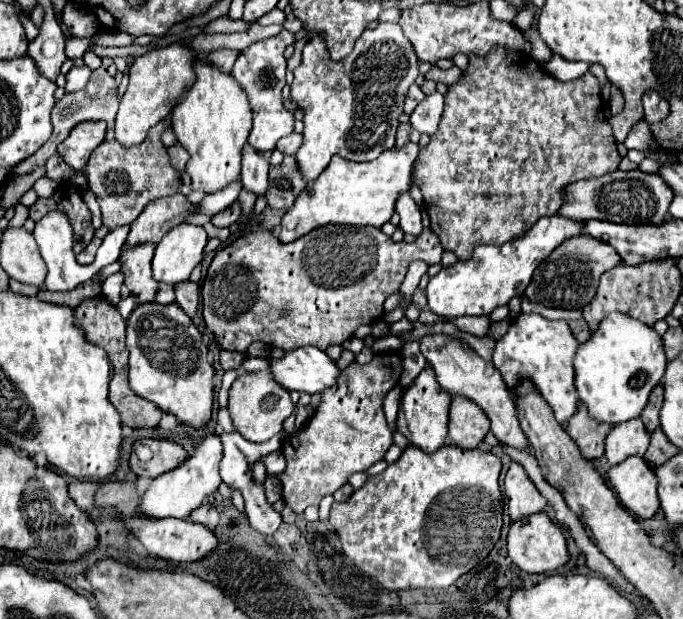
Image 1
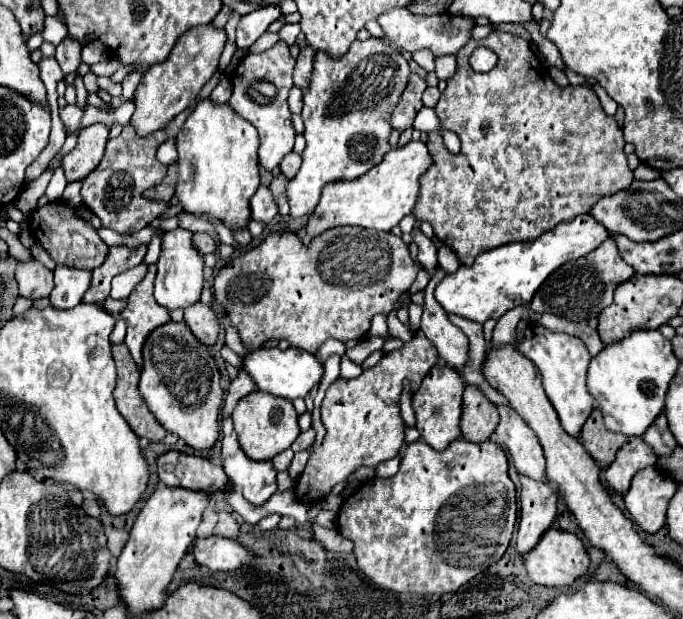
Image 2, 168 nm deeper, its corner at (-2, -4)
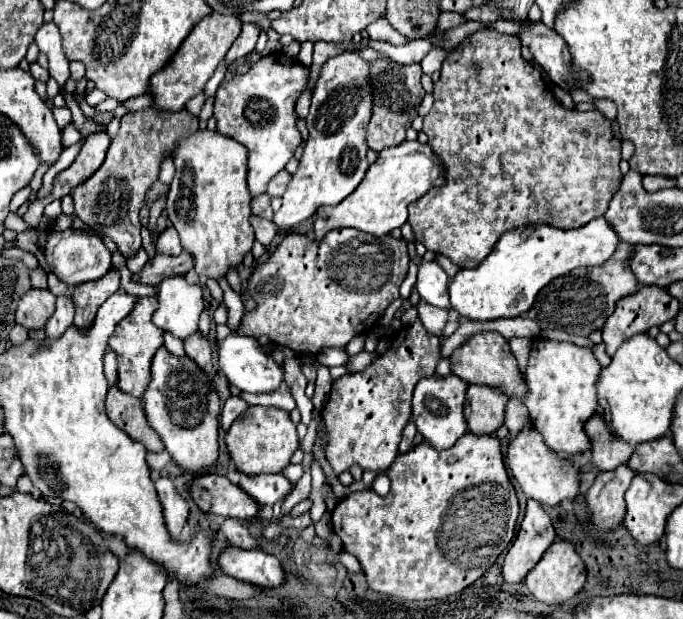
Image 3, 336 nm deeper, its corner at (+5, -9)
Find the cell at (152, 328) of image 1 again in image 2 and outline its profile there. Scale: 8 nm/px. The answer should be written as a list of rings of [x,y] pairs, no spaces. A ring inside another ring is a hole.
[[[166,323],[154,329],[144,343],[144,369],[140,373],[140,395],[152,415],[168,433],[176,433],[188,447],[204,451],[220,437],[218,413],[224,401],[220,371],[208,347],[204,347],[186,323]]]

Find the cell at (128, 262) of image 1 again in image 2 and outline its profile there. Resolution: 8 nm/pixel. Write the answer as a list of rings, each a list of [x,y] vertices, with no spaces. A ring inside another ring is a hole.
[[[150,265],[144,281],[130,293],[126,307],[120,311],[128,325],[126,333],[126,347],[136,361],[138,367],[142,367],[142,347],[144,339],[160,325],[170,321],[170,315],[164,307],[160,307],[154,301],[154,277],[156,277],[156,267]]]

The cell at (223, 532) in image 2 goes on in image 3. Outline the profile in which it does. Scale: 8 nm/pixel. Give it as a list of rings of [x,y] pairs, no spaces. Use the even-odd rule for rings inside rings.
[[[225,518],[225,522],[221,524],[219,530],[225,534],[225,538],[231,546],[237,546],[237,548],[243,548],[243,550],[253,550],[257,546],[255,538],[251,538],[251,532],[239,520]]]

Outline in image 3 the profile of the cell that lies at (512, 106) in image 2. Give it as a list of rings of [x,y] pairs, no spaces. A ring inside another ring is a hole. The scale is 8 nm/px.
[[[495,30],[475,32],[471,36],[471,42],[465,48],[453,50],[447,56],[447,60],[443,62],[441,78],[437,80],[437,84],[433,88],[433,96],[435,96],[435,102],[433,102],[431,112],[425,116],[423,132],[429,138],[427,144],[433,148],[433,152],[441,158],[441,162],[445,166],[445,184],[429,190],[425,196],[411,202],[409,204],[409,220],[407,220],[413,228],[415,240],[421,242],[427,250],[447,256],[459,268],[475,268],[493,250],[499,236],[507,230],[527,226],[527,224],[549,224],[555,228],[579,228],[579,226],[585,226],[589,220],[605,214],[605,208],[607,208],[609,200],[613,198],[613,194],[617,192],[621,178],[623,178],[623,174],[619,172],[621,140],[613,136],[611,120],[607,120],[599,110],[579,112],[579,110],[565,108],[561,102],[557,102],[555,96],[551,94],[551,90],[547,88],[547,84],[543,82],[541,72],[533,64],[529,64],[521,58],[521,42],[517,40],[517,36],[499,34]]]

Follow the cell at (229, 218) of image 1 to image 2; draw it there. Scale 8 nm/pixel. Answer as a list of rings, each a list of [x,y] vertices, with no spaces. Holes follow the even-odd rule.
[[[196,233],[196,235],[194,235],[194,247],[196,247],[196,251],[198,251],[200,255],[208,255],[208,253],[212,253],[212,251],[216,249],[216,243],[214,243],[214,239],[212,239],[210,235],[206,235],[206,233]]]

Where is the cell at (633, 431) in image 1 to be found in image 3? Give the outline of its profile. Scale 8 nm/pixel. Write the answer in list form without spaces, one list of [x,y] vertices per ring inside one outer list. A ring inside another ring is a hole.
[[[621,464],[613,472],[601,472],[587,492],[591,520],[601,530],[613,530],[625,516],[625,492],[635,472]]]

